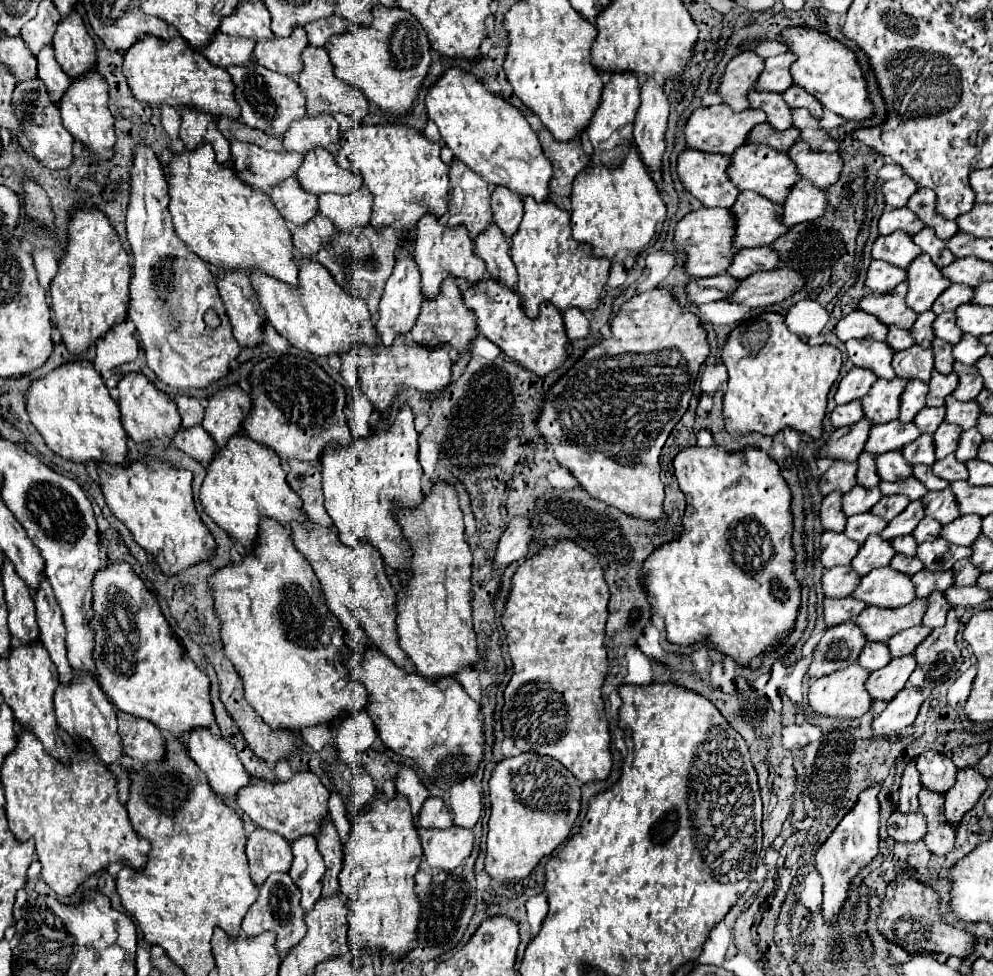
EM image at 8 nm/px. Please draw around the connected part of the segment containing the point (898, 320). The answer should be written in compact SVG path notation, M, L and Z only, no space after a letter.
M901 282L895 290L891 290L889 294L869 294L861 300L859 308L865 312L871 312L873 316L877 316L883 324L891 326L897 324L905 330L911 330L913 322L917 320L917 312L913 312L907 302L907 284Z

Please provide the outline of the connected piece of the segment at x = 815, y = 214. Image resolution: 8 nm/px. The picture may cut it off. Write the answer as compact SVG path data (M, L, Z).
M803 178L793 186L789 200L783 204L783 222L787 226L795 226L801 222L813 222L825 214L827 194L817 188L811 180Z

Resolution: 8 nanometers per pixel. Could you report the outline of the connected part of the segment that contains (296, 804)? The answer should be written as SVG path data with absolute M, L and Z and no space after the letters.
M297 772L289 782L281 784L251 780L249 790L241 790L241 794L237 794L239 806L251 816L251 820L257 826L283 836L287 842L295 842L297 838L307 834L309 836L319 834L321 822L329 816L327 800L329 800L329 790L311 772Z

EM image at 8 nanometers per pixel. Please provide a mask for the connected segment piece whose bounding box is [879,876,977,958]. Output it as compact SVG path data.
M897 876L887 886L881 914L879 914L879 930L881 934L905 948L911 954L947 954L957 958L967 958L973 954L973 948L977 944L977 938L965 930L959 930L951 924L947 924L939 914L939 894L931 886L923 886L921 882L905 876Z

